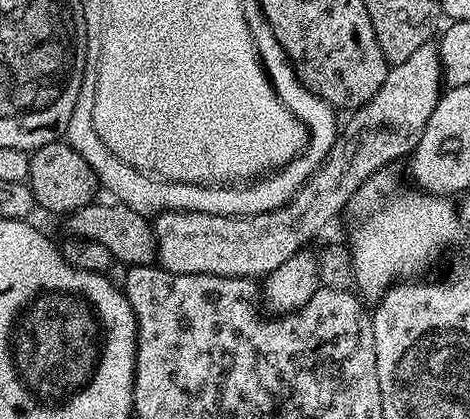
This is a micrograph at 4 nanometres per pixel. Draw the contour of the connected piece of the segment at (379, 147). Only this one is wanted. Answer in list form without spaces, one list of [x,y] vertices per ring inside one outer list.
[[[431,43],[423,44],[418,50],[414,50],[414,54],[410,54],[410,58],[406,58],[406,62],[401,64],[393,64],[389,67],[386,74],[386,82],[382,82],[382,86],[378,86],[378,94],[374,94],[374,98],[370,98],[370,102],[366,102],[362,107],[355,109],[351,113],[352,116],[348,121],[343,121],[342,127],[339,129],[334,146],[330,150],[330,154],[320,163],[320,168],[309,180],[302,184],[298,191],[293,194],[292,199],[284,205],[283,208],[275,208],[272,212],[266,214],[254,214],[253,216],[215,216],[214,214],[198,214],[197,212],[161,212],[155,217],[152,224],[152,233],[156,236],[156,260],[159,267],[165,268],[167,272],[174,274],[214,274],[215,276],[246,276],[249,278],[263,278],[269,276],[274,270],[278,270],[278,266],[282,266],[282,262],[286,262],[286,258],[294,258],[294,254],[305,251],[309,247],[308,243],[339,214],[340,211],[347,209],[352,201],[356,199],[356,191],[373,175],[373,173],[385,169],[388,164],[394,160],[411,157],[412,151],[418,146],[418,142],[422,138],[422,130],[426,130],[426,122],[430,122],[430,114],[434,114],[434,106],[438,106],[442,95],[442,77],[440,74],[440,54],[439,51]]]

